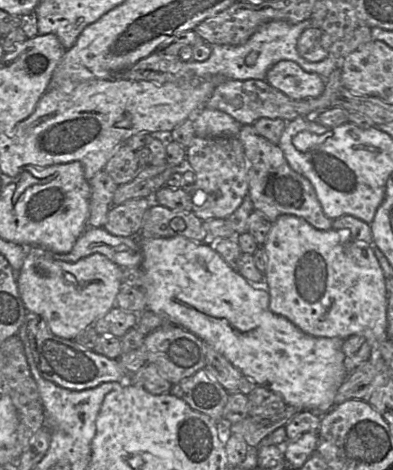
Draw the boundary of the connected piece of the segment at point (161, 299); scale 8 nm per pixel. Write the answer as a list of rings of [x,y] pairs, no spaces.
[[[138,236],[143,260],[143,291],[147,310],[159,314],[171,324],[180,326],[202,341],[212,345],[243,376],[280,395],[288,406],[299,411],[313,411],[320,415],[334,406],[339,387],[347,378],[342,351],[344,340],[340,338],[313,337],[302,332],[285,317],[269,309],[269,293],[255,288],[238,271],[233,270],[214,250],[213,245],[195,242],[183,236],[168,238],[144,238]]]

